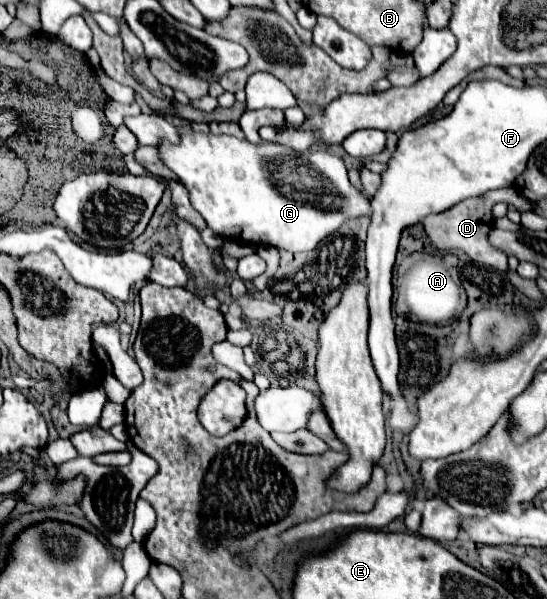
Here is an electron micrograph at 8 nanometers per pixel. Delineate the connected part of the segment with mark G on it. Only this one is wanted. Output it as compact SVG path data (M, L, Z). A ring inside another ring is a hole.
M194 131L184 133L180 145L162 141L158 151L166 167L172 169L180 177L180 183L188 189L192 207L206 219L214 233L226 239L242 239L244 243L252 245L270 245L280 251L312 251L322 239L336 233L350 217L370 213L370 197L350 185L342 159L326 151L314 151L304 153L304 157L296 157L292 149L276 143L252 145L246 139L240 141L228 135L204 135Z

